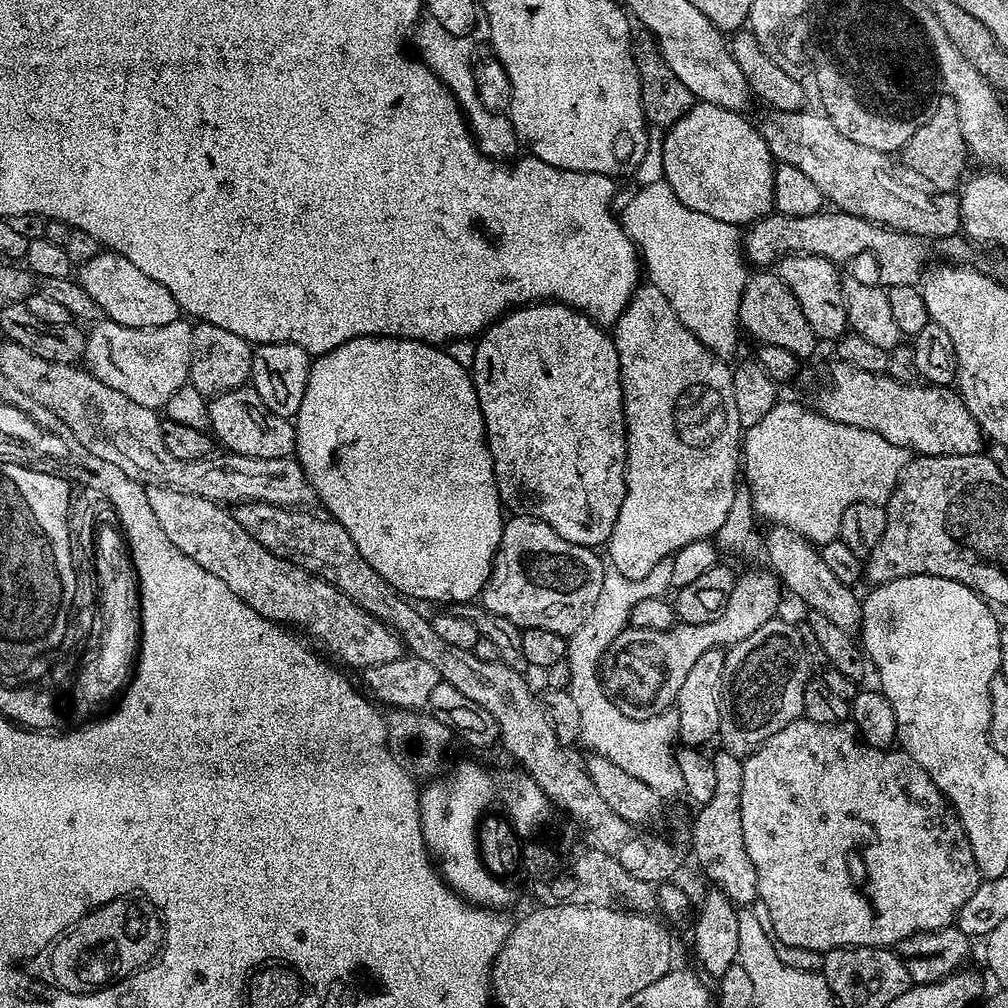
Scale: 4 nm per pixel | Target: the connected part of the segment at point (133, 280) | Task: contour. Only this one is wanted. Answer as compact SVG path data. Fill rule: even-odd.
M102 250L90 262L79 265L78 279L82 290L94 298L101 313L107 319L131 328L153 328L166 326L170 322L181 319L182 313L178 302L174 302L174 294L162 286L162 282L154 282L143 270L138 270L134 262L122 258L111 250Z

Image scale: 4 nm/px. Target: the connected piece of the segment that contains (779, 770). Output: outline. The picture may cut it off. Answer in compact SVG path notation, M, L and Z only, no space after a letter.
M801 718L790 722L790 726L782 726L778 734L766 738L766 742L755 752L743 757L743 762L742 838L746 838L746 854L750 854L750 862L754 862L754 874L758 874L758 900L761 905L764 903L763 915L770 925L771 935L781 945L821 953L831 948L892 948L910 934L949 927L960 915L966 898L978 890L982 877L974 862L974 850L970 850L968 836L964 833L962 822L956 817L955 808L945 800L930 774L922 770L922 766L918 766L918 762L914 762L907 752L870 746L844 722L819 724Z

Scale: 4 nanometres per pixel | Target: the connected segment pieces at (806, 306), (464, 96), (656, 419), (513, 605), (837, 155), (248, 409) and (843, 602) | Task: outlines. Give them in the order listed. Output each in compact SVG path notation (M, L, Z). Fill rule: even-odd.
M789 254L780 257L778 275L786 286L790 286L790 294L798 298L798 306L802 306L802 314L806 314L806 322L810 322L810 330L814 330L817 341L835 342L849 331L848 297L845 285L840 284L840 272L835 263L821 256L805 256Z
M425 15L423 19L416 24L416 44L420 47L419 59L452 91L452 96L464 111L476 145L489 158L515 157L518 141L512 121L503 112L486 110L486 106L482 106L482 98L478 98L478 86L474 86L472 73L473 41L467 36L450 34L450 30L443 28L432 16Z
M647 282L641 283L637 287L626 310L616 320L614 339L620 363L620 385L624 395L624 432L628 435L628 481L626 482L626 494L622 498L622 510L618 510L618 522L614 522L614 530L608 539L606 551L609 556L607 559L613 569L620 571L626 578L642 579L658 562L667 556L675 556L678 550L682 550L682 546L695 540L715 537L719 527L730 514L730 506L733 505L734 492L738 485L738 473L742 468L742 429L738 418L738 406L734 406L732 368L724 365L719 360L721 357L717 353L702 346L702 342L698 342L698 338L694 338L694 334L690 334L690 330L686 330L686 326L682 326L678 314L674 314L674 306L670 306L670 302L666 302L666 294L662 294L662 290L658 290Z
M513 515L504 521L500 548L496 551L496 559L492 561L492 572L484 583L482 607L494 614L502 614L502 618L510 618L510 622L522 630L554 630L567 638L574 630L578 630L578 626L582 626L582 622L586 622L601 593L606 564L596 555L593 549L566 542L566 538L558 535L549 524L534 516Z
M799 110L794 112L765 111L766 114L758 120L758 127L766 146L772 151L773 161L790 166L798 166L802 174L806 174L814 181L814 186L822 190L825 201L834 203L839 211L848 212L851 216L861 216L863 220L871 220L886 228L895 228L898 232L908 232L912 236L925 238L939 238L941 236L955 236L961 231L960 226L960 198L950 192L925 190L923 187L911 188L908 184L900 184L896 172L892 169L889 153L870 150L870 146L858 146L830 118L819 111L808 112Z
M250 386L231 388L211 397L208 400L208 423L211 435L219 443L221 440L228 452L237 452L240 456L286 458L296 450L295 423L289 417L274 414Z
M772 526L768 529L768 537L764 540L764 552L768 555L767 567L776 573L780 579L781 585L785 589L788 588L805 604L805 609L822 614L826 618L830 618L830 622L834 622L834 626L838 626L842 630L855 633L860 626L860 610L862 607L861 597L855 596L853 589L849 585L838 582L838 578L834 574L830 574L830 566L826 566L826 562L822 562L817 545L809 543L807 540L794 531L794 529Z

